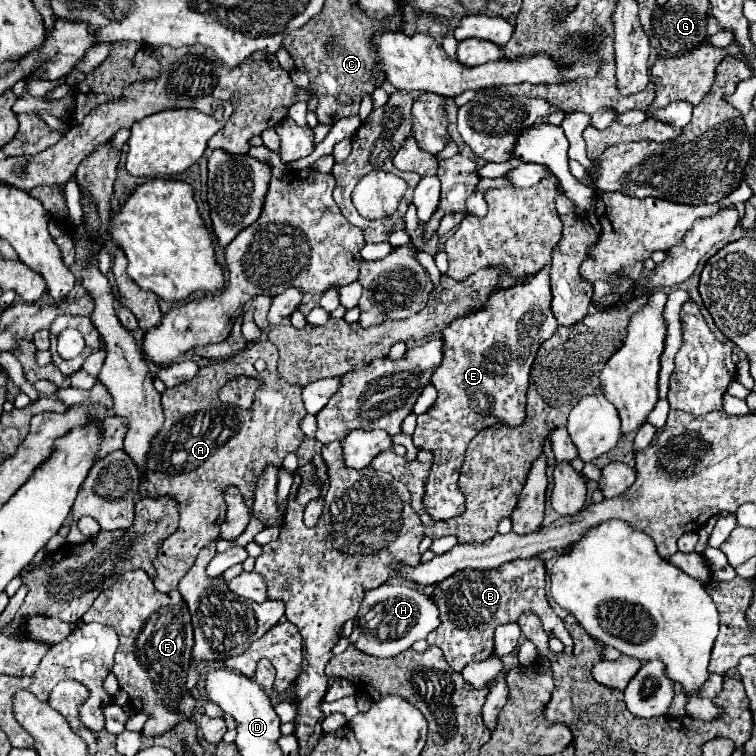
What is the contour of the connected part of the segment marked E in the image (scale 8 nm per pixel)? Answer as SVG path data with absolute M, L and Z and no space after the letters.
M541 269L525 283L519 283L501 293L493 293L489 297L489 303L481 311L475 311L465 319L453 321L449 327L443 329L445 359L431 377L431 383L437 389L437 401L429 411L417 417L417 429L413 433L413 443L417 445L417 449L425 449L433 453L433 465L425 481L425 493L423 493L423 505L431 519L447 521L465 511L465 497L457 487L457 477L469 441L481 429L499 423L509 427L519 427L525 421L525 393L529 387L529 369L533 365L539 345L545 339L549 339L557 331L557 327L559 323L551 313L549 271Z

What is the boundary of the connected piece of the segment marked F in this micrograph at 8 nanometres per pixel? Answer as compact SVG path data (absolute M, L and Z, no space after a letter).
M129 571L99 593L81 621L97 621L117 633L119 647L111 671L121 683L121 689L129 693L133 709L149 715L143 727L145 737L161 735L179 721L193 717L195 699L185 689L185 677L191 665L193 629L187 603L179 591L159 593L143 571Z

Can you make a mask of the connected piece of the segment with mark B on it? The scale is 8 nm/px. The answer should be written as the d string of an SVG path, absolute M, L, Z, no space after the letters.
M539 557L509 561L499 569L489 571L459 571L437 585L433 599L441 611L443 637L427 637L429 645L437 645L453 671L461 671L471 661L487 659L493 653L493 631L497 625L513 623L525 611L535 611L549 635L565 645L565 653L573 655L573 639L545 597L545 565Z

